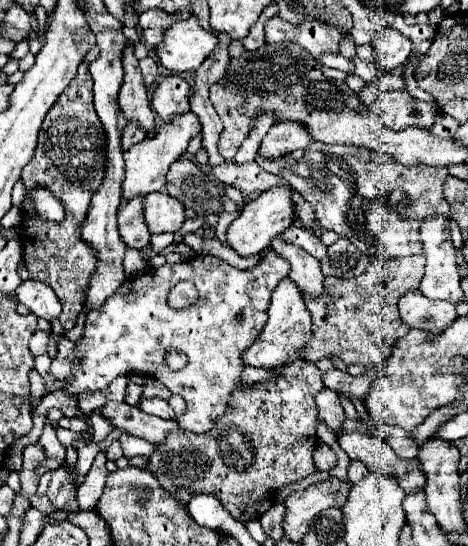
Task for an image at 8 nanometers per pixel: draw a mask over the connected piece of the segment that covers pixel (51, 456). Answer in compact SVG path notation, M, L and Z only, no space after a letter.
M50 419L44 421L44 431L42 431L40 439L38 439L38 445L44 451L44 461L36 467L36 473L38 475L44 475L48 471L54 471L54 469L58 469L58 467L62 467L66 463L66 449L58 441L56 431L54 431Z

